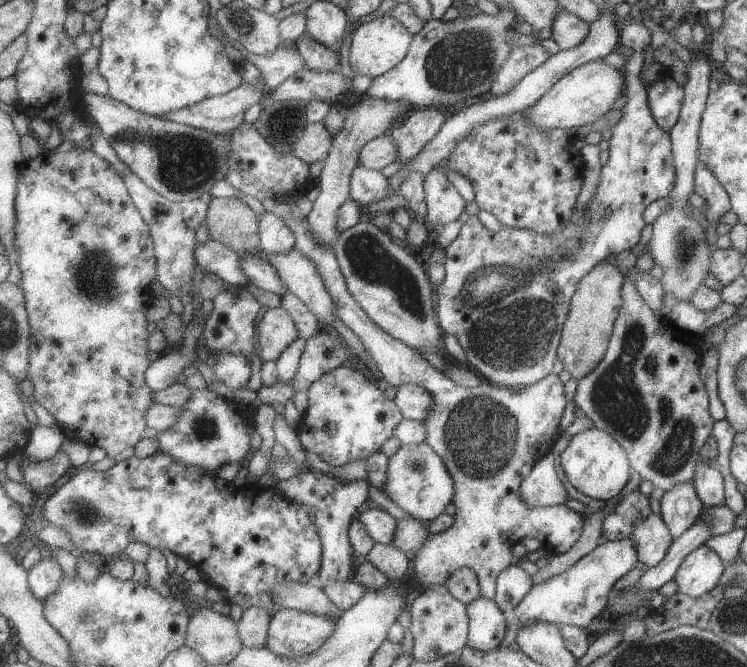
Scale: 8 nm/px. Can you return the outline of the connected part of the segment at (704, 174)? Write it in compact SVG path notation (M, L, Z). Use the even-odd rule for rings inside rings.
M702 162L698 164L694 187L695 192L708 202L705 218L710 225L718 225L718 218L731 210L731 203L722 184L712 170Z

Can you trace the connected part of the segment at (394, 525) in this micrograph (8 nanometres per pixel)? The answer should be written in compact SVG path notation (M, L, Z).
M373 505L364 509L360 519L365 523L366 529L377 543L392 545L399 528L399 520L396 520L390 512L382 507Z

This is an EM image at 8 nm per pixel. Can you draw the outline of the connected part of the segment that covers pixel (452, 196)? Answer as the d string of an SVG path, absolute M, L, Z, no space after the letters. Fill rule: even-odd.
M436 168L427 176L427 202L429 215L426 221L434 227L458 221L464 214L466 198L450 182L447 168Z

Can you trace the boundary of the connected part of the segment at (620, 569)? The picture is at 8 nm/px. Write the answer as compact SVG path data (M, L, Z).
M630 537L628 539L623 539L620 541L607 541L606 544L602 544L601 546L598 545L595 550L592 550L589 554L586 554L586 556L584 556L581 560L578 560L578 562L576 562L576 565L572 566L572 568L570 568L569 570L566 570L566 572L562 572L560 575L554 576L553 578L546 580L544 583L535 586L532 592L530 592L530 595L522 602L522 604L520 604L520 606L518 606L518 609L513 613L513 615L511 615L507 639L504 640L503 646L500 649L512 646L514 642L518 641L518 638L521 636L521 631L524 628L533 626L536 623L551 623L552 625L558 626L575 625L581 628L586 628L588 624L590 624L590 622L594 620L594 618L597 618L600 615L607 613L607 606L610 596L612 596L612 593L614 593L615 589L618 586L622 585L625 581L628 581L631 577L633 577L636 574L636 564L638 561L638 554L634 542Z

